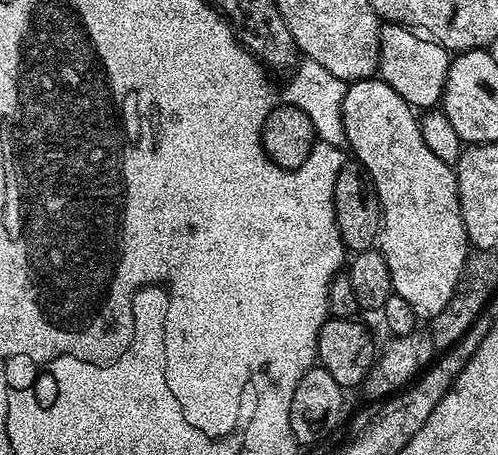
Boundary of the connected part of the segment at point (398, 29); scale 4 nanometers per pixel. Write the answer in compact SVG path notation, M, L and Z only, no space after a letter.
M382 23L380 79L385 80L387 86L391 86L391 90L395 90L395 94L399 94L399 98L406 100L414 110L433 110L442 103L450 59L451 53L449 49L444 48L436 40L412 28L407 28L404 24Z

